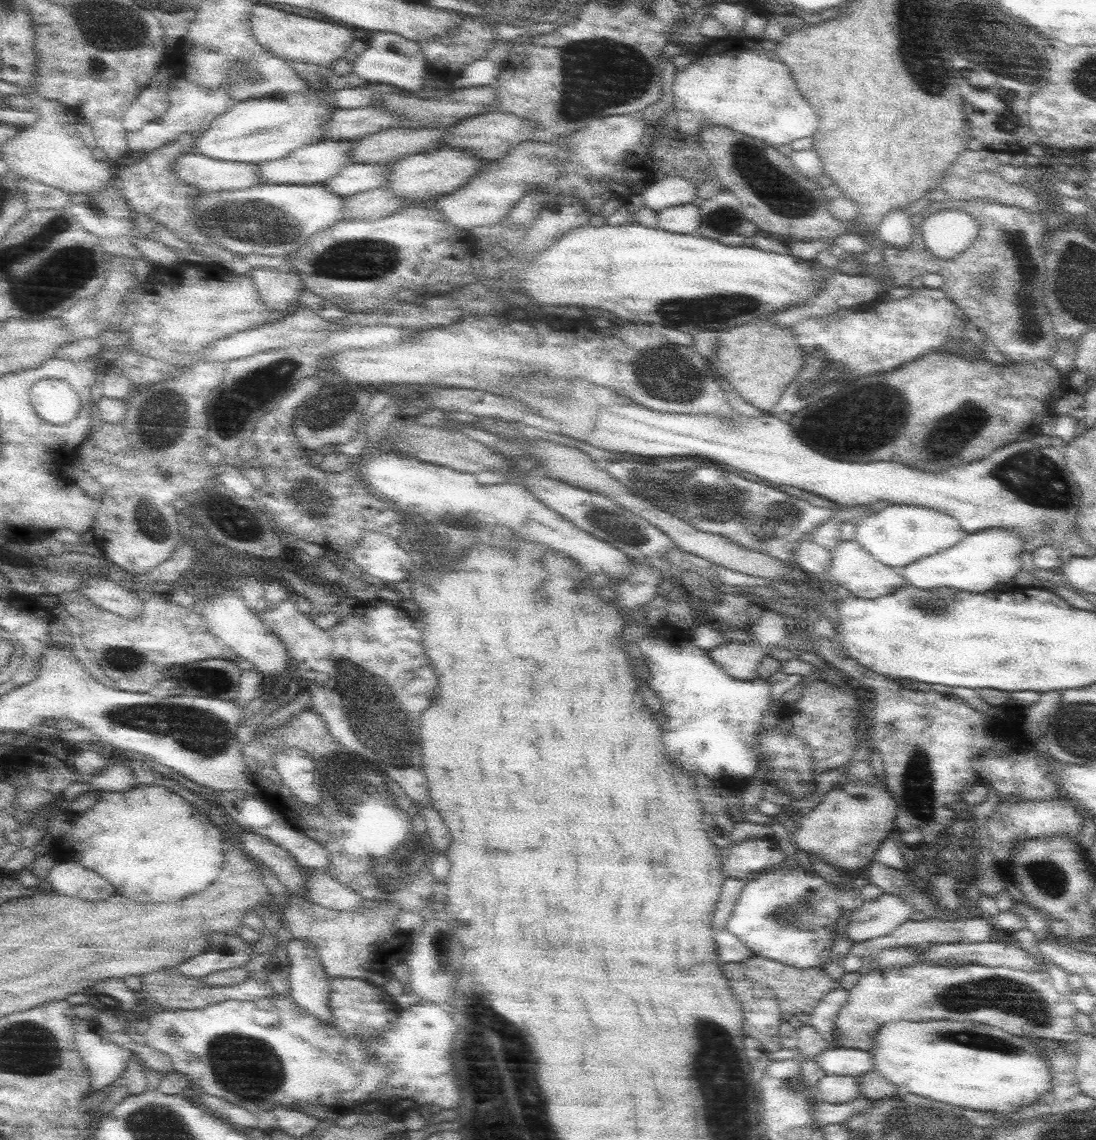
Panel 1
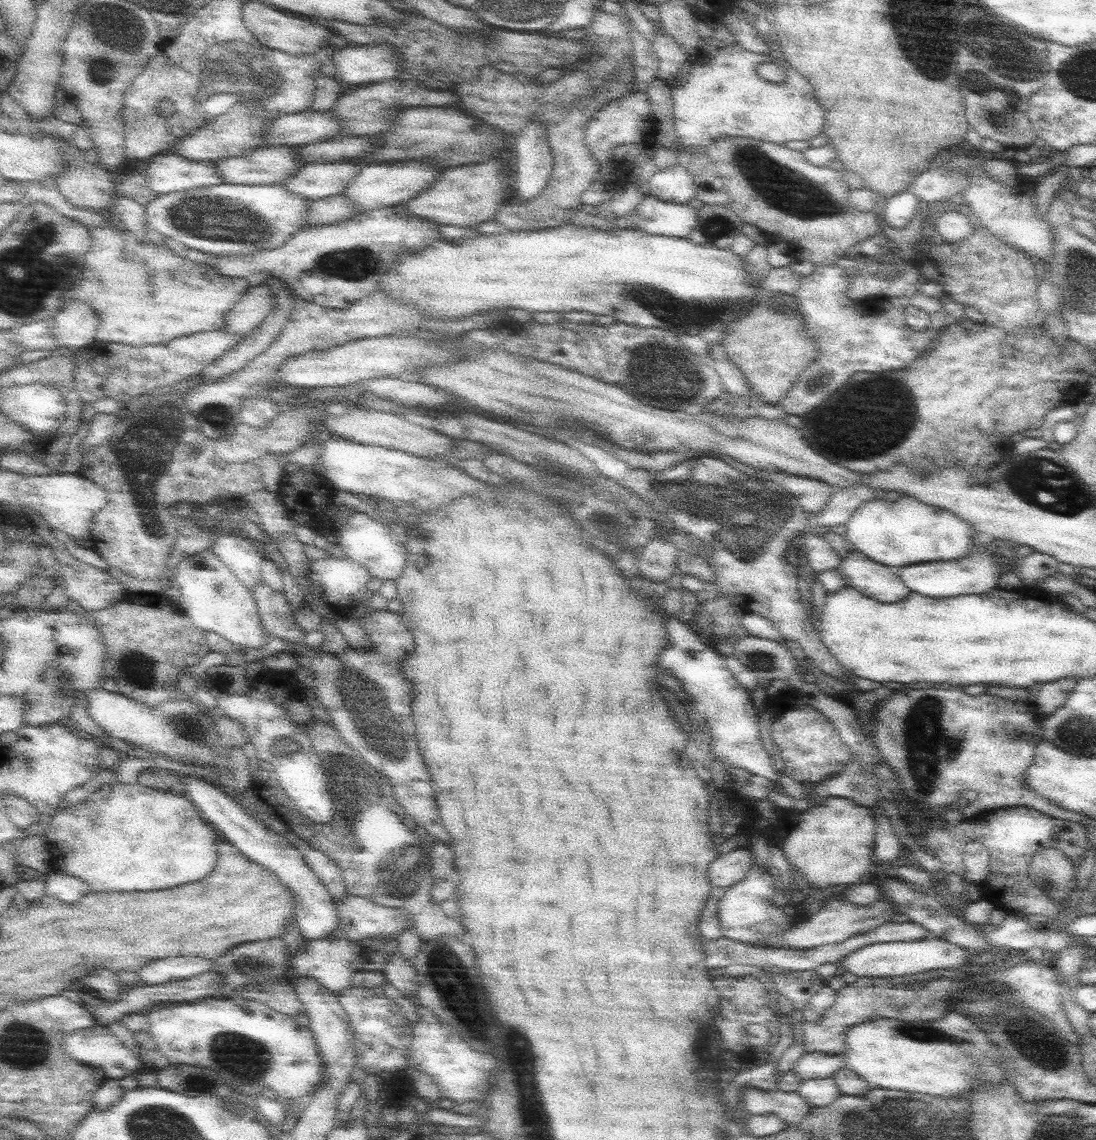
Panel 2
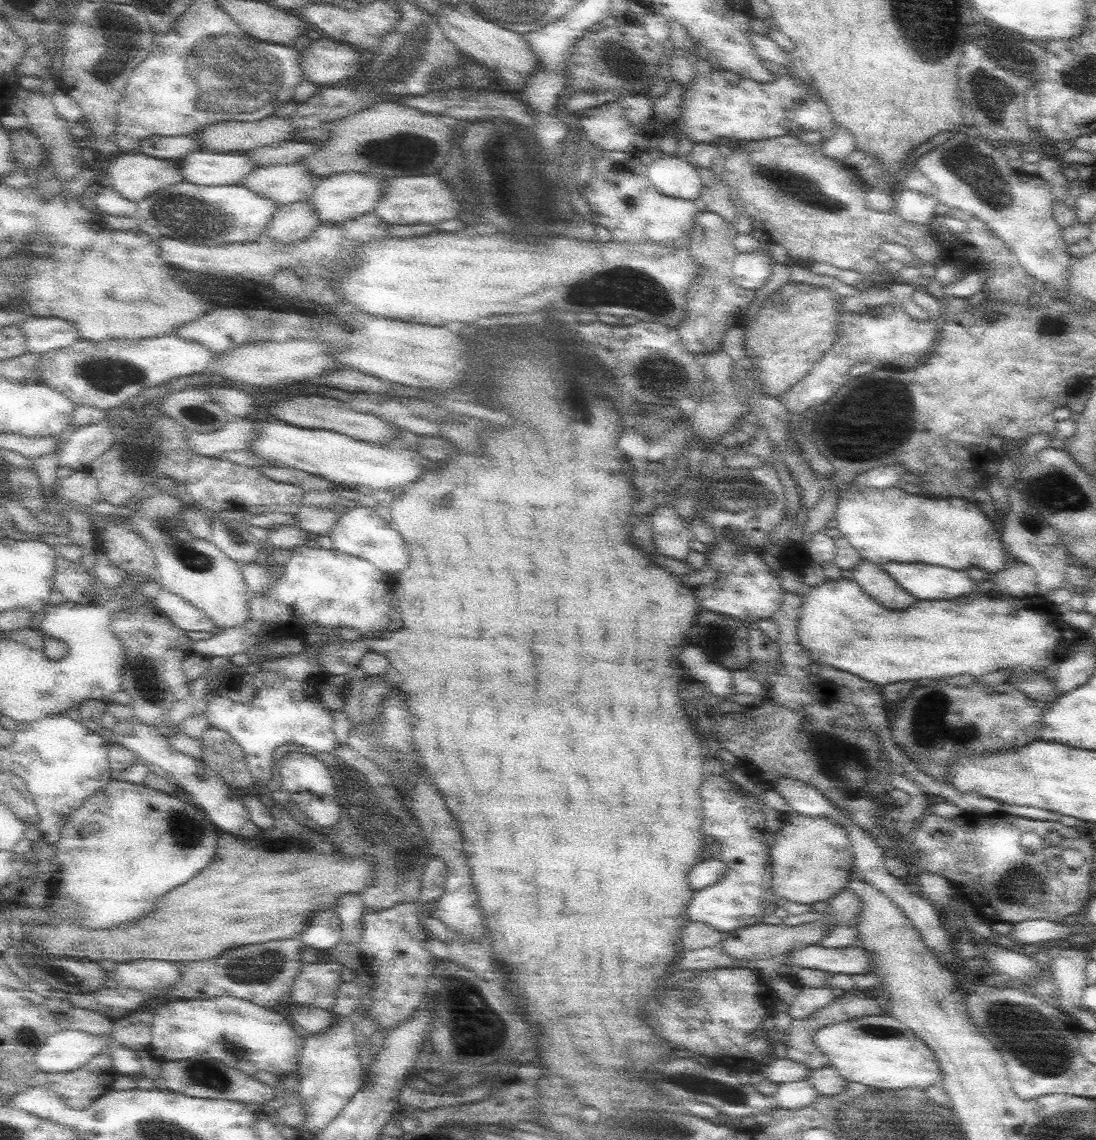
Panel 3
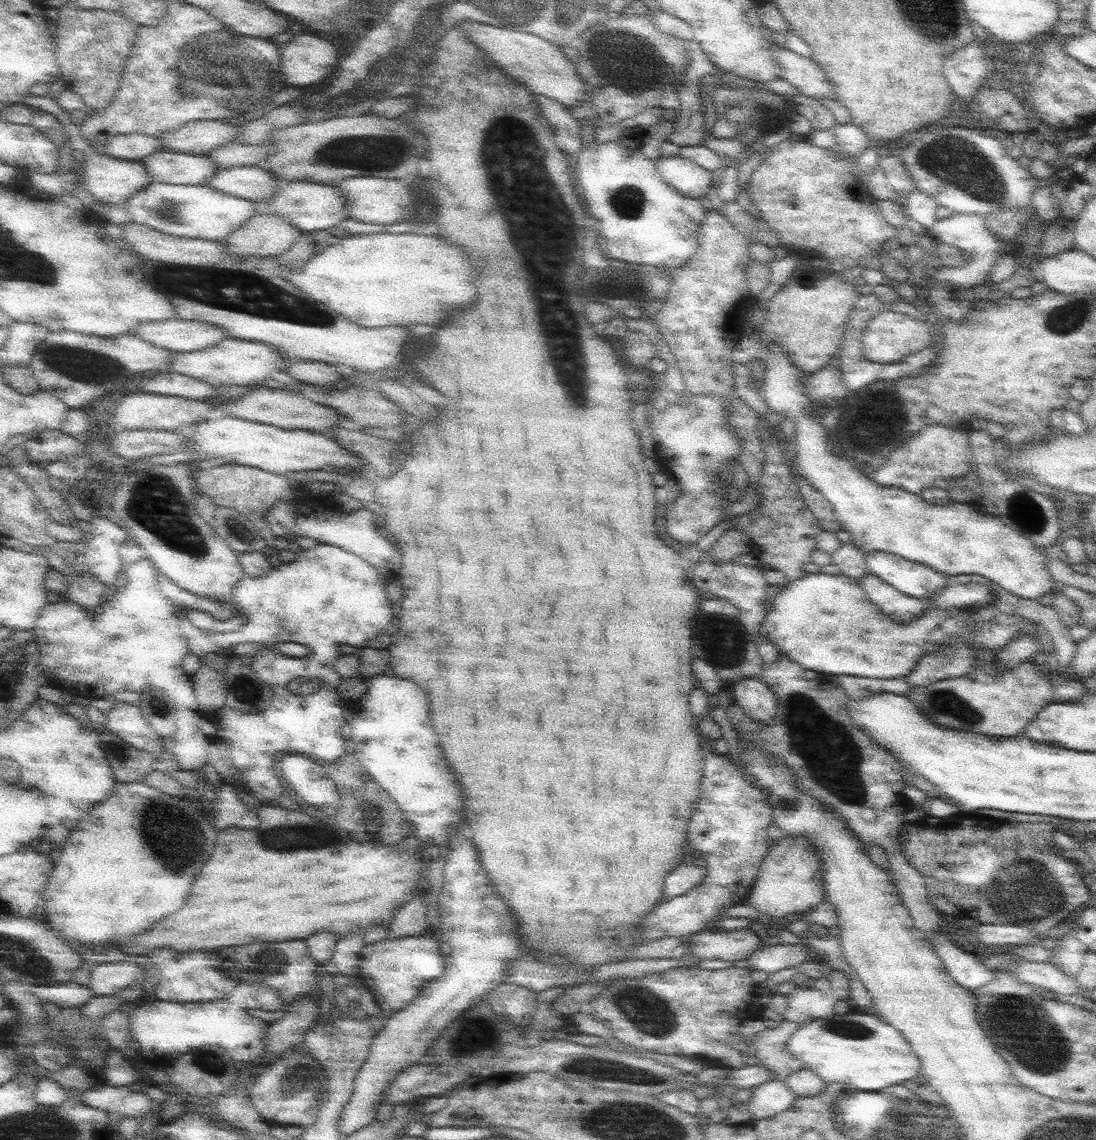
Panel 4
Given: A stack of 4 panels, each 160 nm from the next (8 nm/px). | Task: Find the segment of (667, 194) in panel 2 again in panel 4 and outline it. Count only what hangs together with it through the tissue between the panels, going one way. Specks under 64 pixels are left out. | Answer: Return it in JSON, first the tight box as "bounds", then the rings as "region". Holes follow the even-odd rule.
{"bounds":[659,155,714,198],"region":[[[682,155],[661,158],[659,172],[667,184],[690,198],[706,198],[706,192],[714,184],[710,170]]]}

